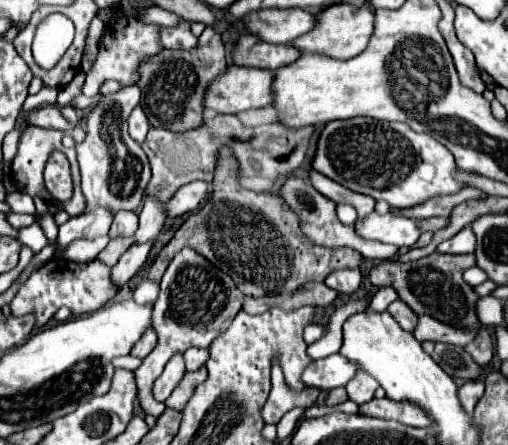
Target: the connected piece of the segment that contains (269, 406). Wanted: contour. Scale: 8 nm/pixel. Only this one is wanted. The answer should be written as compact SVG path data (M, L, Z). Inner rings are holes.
M275 362L271 369L271 392L261 408L261 416L265 424L277 424L283 414L293 410L295 406L313 406L319 396L317 388L305 388L305 390L293 390L287 386L283 372L279 364Z

